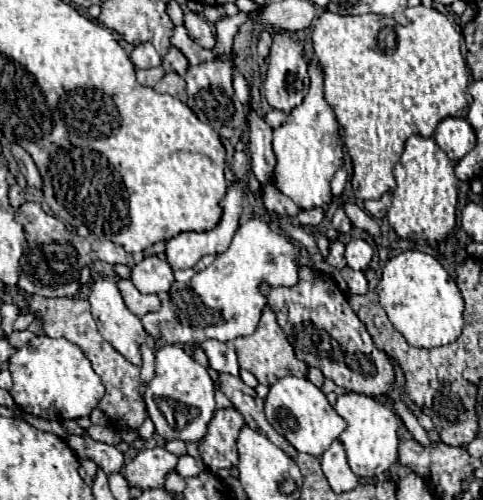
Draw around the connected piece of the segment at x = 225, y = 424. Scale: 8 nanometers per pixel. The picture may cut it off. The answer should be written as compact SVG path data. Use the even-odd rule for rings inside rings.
M235 407L215 411L215 417L209 423L207 435L199 445L201 459L207 467L233 469L239 465L237 437L243 425L245 425L243 415Z

